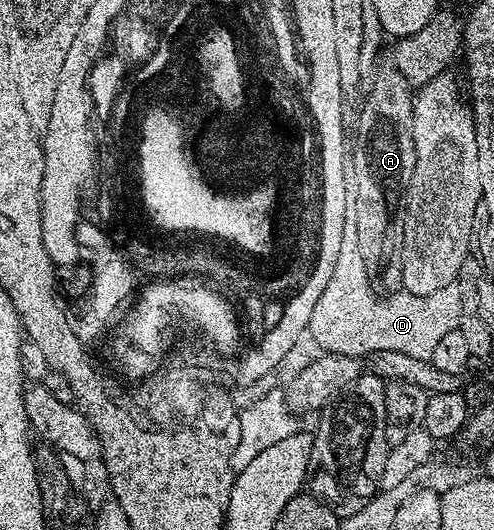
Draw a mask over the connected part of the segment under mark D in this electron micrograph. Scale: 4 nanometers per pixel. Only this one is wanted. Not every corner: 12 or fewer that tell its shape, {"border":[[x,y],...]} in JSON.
{"border":[[357,209],[307,335],[320,352],[430,359],[459,288],[388,299],[359,261]]}

